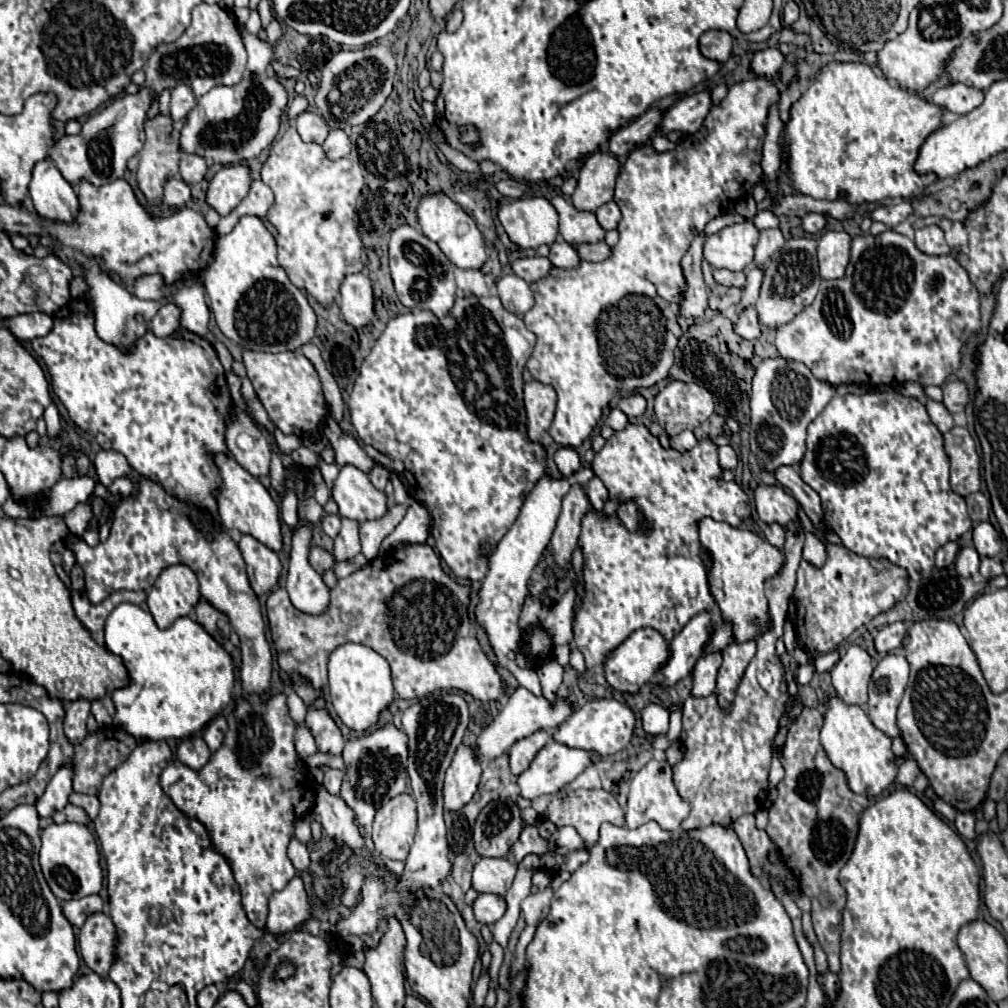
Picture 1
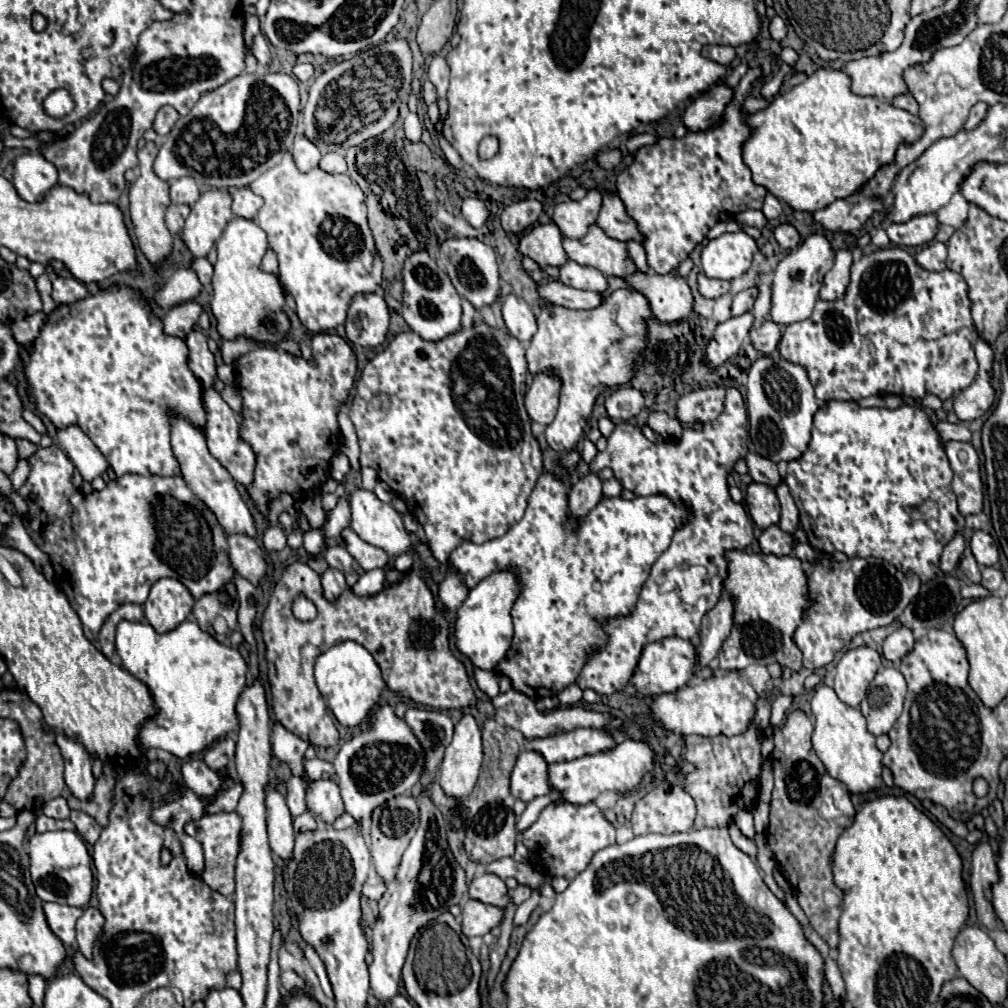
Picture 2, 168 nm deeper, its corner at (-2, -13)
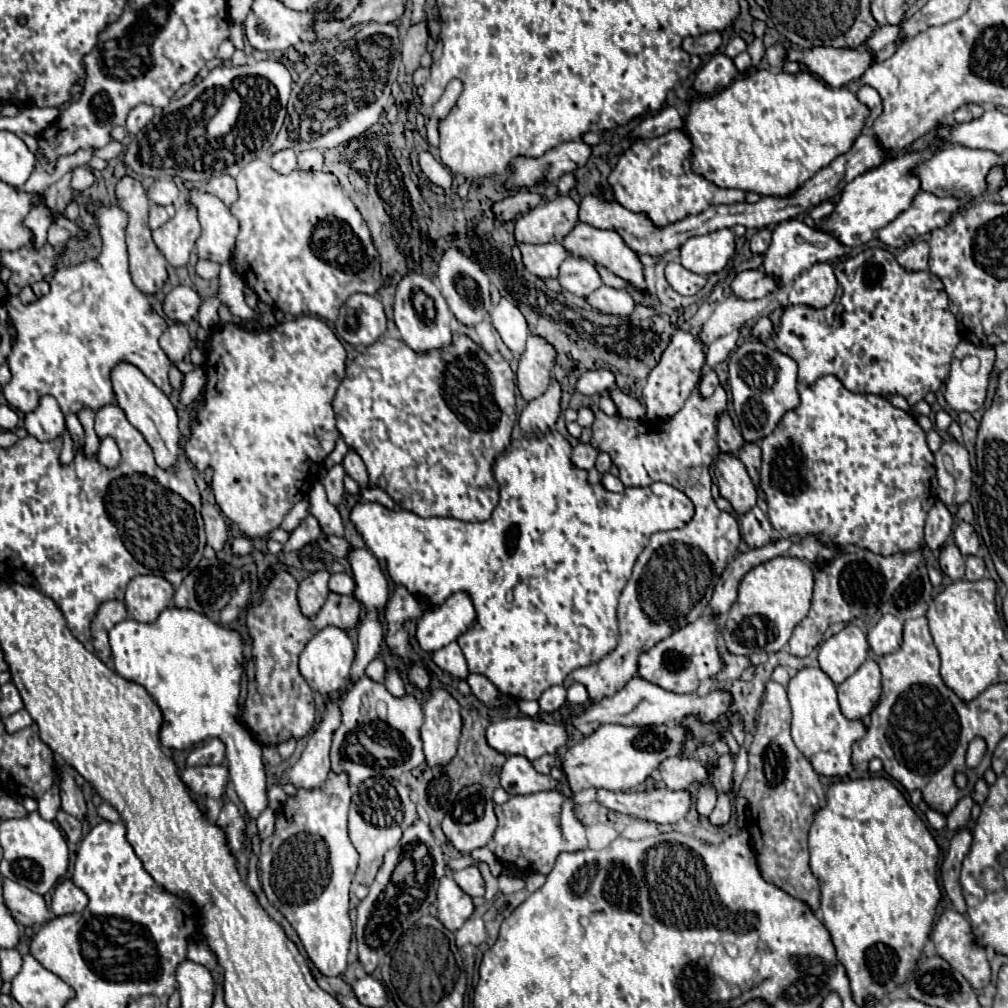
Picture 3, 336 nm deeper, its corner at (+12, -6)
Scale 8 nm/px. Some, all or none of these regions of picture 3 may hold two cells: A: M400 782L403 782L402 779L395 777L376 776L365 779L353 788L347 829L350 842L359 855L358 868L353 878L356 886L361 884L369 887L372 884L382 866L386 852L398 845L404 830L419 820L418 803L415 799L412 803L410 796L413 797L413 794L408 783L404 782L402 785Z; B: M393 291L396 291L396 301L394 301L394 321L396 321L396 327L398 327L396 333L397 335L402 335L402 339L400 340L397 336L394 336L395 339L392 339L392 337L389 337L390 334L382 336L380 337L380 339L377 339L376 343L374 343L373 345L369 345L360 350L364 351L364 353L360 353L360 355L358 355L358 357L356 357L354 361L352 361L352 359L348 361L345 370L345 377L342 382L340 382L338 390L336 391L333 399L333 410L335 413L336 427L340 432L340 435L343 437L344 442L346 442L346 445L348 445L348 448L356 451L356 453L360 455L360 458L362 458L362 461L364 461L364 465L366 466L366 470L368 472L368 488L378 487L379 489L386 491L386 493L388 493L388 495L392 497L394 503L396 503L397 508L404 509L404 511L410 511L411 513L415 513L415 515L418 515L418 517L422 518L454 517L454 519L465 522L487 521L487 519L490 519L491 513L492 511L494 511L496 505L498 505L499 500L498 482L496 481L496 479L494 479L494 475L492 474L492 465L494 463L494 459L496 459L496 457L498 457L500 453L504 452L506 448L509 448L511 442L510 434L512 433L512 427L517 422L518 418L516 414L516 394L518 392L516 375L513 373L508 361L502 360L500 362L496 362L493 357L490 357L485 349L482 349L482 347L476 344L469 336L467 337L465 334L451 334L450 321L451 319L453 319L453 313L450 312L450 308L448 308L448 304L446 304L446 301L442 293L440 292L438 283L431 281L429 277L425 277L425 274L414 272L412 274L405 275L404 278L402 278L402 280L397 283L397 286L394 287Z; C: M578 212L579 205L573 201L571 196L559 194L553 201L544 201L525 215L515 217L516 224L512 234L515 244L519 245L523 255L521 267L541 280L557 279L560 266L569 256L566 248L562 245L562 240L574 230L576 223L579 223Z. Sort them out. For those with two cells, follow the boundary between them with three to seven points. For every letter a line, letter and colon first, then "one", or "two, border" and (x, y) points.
A: one
B: two, border (453, 334), (448, 345), (424, 353), (415, 352), (401, 340)
C: two, border (561, 242), (539, 243), (518, 244)

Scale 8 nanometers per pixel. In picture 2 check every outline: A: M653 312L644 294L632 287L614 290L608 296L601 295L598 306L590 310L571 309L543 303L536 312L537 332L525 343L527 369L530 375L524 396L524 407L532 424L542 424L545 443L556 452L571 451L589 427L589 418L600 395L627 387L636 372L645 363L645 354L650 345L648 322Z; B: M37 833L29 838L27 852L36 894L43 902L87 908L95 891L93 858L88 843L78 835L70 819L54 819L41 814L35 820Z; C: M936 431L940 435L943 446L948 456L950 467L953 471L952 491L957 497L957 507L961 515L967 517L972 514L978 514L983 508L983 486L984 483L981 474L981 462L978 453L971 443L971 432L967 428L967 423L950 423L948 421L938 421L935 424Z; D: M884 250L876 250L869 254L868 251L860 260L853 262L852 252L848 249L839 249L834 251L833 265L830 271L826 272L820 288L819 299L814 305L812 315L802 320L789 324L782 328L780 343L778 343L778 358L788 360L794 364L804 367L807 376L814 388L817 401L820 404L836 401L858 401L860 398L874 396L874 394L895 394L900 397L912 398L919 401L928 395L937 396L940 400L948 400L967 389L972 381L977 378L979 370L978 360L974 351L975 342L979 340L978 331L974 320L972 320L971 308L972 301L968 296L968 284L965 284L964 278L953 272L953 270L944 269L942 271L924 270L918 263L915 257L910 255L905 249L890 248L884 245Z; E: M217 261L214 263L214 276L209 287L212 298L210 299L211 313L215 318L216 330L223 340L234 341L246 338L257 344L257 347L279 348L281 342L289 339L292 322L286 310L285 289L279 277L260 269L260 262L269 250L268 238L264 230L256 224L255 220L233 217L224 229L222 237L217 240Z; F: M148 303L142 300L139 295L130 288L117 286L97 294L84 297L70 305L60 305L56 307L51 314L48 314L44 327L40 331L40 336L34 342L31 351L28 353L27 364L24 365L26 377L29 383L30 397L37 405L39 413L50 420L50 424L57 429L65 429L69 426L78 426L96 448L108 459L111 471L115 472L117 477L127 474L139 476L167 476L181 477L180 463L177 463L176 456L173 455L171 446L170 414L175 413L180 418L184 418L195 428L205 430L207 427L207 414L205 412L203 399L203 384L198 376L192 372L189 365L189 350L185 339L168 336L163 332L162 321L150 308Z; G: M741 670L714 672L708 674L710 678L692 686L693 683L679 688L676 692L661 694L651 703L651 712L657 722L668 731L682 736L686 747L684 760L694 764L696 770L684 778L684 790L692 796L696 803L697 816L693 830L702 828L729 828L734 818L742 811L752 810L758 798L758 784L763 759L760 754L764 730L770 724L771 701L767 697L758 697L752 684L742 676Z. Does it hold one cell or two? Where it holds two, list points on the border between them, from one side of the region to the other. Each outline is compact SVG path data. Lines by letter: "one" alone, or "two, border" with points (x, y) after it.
A: two, border (530, 377), (540, 372), (547, 372), (559, 380), (556, 413), (553, 419), (543, 428)
B: two, border (74, 831), (58, 829), (37, 833)
C: two, border (970, 442), (949, 440), (943, 443)
D: two, border (853, 262), (850, 267), (850, 279), (845, 292), (839, 298), (830, 300), (819, 299)
E: one
F: one
G: two, border (759, 697), (755, 702), (751, 720), (740, 733), (713, 736), (691, 733), (682, 738)

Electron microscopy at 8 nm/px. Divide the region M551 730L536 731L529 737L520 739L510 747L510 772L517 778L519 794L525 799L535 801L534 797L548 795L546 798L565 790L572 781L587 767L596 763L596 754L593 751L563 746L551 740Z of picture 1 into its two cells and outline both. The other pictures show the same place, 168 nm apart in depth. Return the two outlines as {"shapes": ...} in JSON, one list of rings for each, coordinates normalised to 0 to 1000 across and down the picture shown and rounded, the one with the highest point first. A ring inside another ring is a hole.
{"shapes":[[[[547,724],[544,725],[532,725],[532,727],[526,729],[525,731],[520,731],[516,733],[506,741],[506,766],[512,772],[514,772],[517,767],[520,767],[532,748],[538,744],[538,741],[542,740],[542,736],[547,734]]],[[[545,734],[545,736],[542,736],[542,740],[538,741],[538,744],[532,748],[526,761],[514,770],[513,779],[516,782],[516,790],[529,796],[531,795],[530,791],[536,791],[536,789],[544,789],[542,792],[551,790],[557,784],[564,781],[567,775],[582,761],[591,757],[590,750],[591,748],[588,745],[563,741],[551,737],[550,734]]]]}

